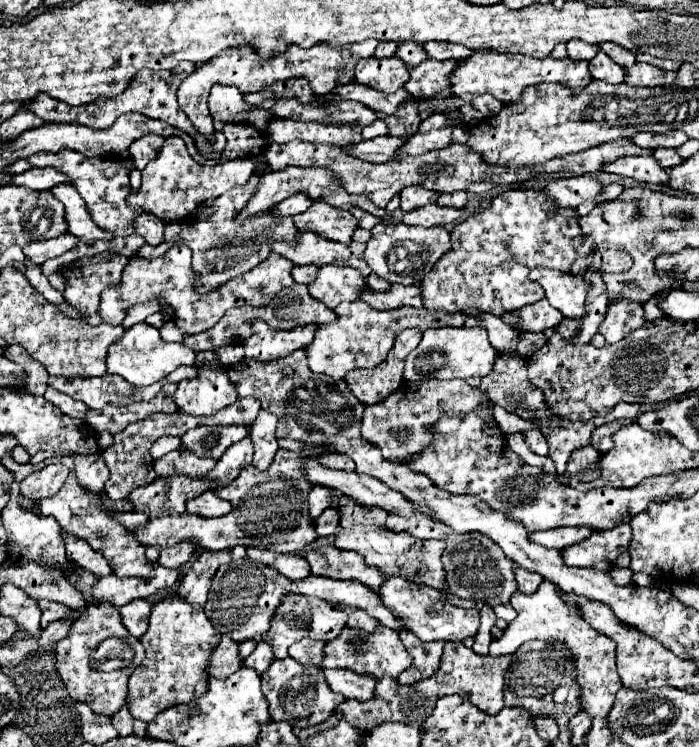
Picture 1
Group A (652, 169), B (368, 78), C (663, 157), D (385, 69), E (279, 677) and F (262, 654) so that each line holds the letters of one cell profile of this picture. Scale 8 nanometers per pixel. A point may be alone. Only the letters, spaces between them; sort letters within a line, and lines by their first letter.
A
B D
C
E
F

